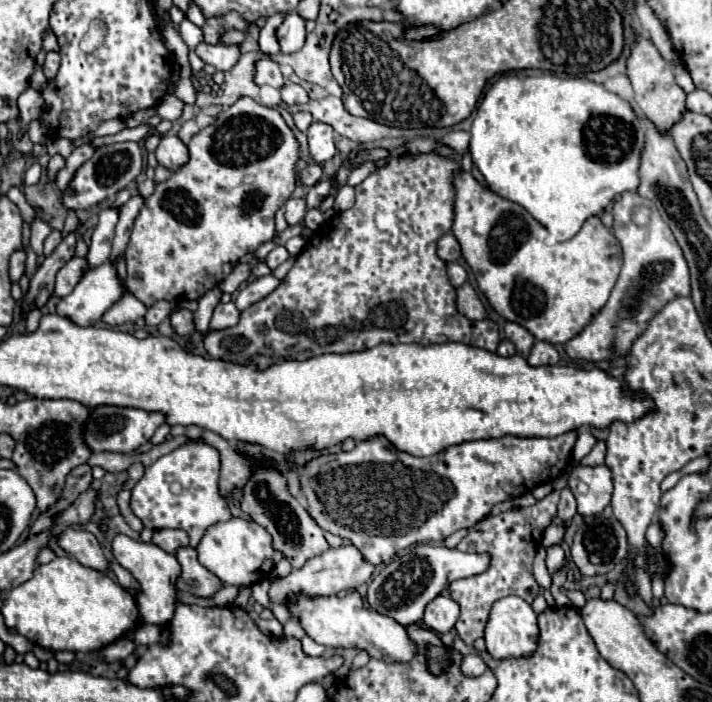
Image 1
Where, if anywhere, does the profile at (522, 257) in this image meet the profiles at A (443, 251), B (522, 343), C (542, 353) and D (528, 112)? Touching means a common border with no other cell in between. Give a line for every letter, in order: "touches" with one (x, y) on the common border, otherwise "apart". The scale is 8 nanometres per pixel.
A: touches (457, 242)
B: touches (523, 327)
C: touches (546, 341)
D: touches (535, 218)

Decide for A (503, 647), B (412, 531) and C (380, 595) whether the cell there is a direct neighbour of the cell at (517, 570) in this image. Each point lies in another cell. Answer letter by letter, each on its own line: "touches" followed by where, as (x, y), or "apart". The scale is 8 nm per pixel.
A: touches (496, 601)
B: touches (479, 521)
C: touches (476, 573)

